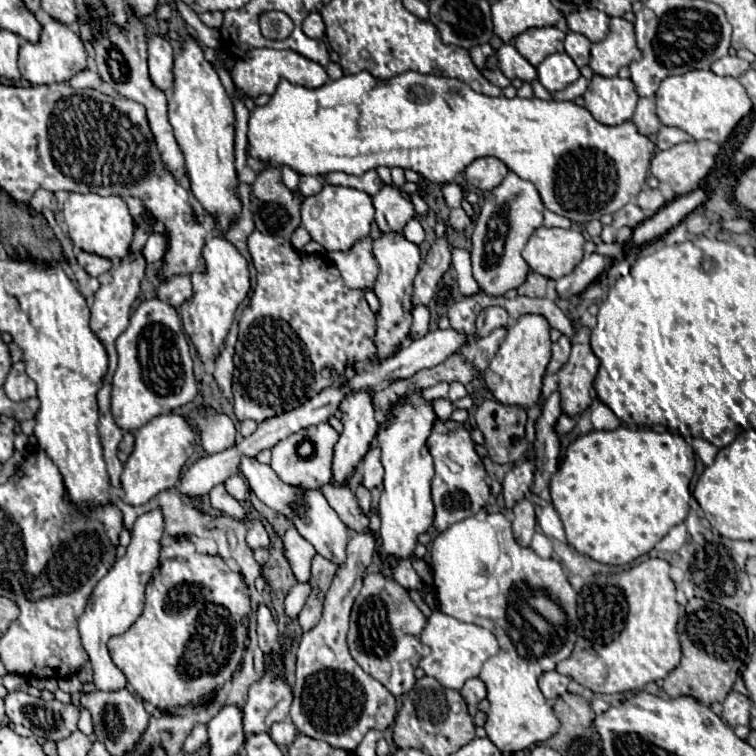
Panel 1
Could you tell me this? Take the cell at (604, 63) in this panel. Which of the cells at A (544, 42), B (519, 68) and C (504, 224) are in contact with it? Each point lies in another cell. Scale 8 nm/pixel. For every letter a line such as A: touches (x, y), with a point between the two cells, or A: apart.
A: apart
B: apart
C: apart

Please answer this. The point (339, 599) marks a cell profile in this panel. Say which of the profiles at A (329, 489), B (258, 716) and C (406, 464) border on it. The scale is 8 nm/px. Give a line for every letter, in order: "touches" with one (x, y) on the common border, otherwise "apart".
A: touches (367, 526)
B: touches (291, 701)
C: touches (379, 522)

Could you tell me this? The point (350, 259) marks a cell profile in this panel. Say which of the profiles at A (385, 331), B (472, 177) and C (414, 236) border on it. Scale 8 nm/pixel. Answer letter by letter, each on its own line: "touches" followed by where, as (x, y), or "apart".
A: touches (377, 264)
B: apart
C: apart

